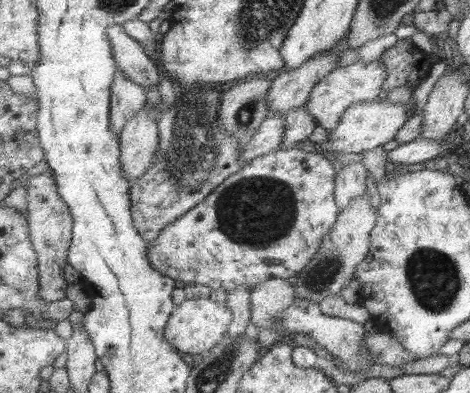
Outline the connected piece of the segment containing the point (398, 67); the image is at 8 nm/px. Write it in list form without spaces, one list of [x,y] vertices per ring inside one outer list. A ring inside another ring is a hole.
[[[400,38],[380,56],[388,69],[383,94],[394,88],[415,88],[428,76],[432,62],[427,54],[414,46],[410,38]]]

